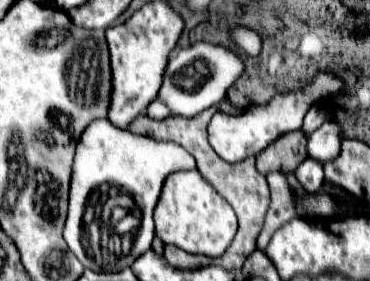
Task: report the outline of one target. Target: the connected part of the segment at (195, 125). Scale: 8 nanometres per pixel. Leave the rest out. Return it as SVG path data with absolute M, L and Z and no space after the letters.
M222 102L216 108L208 108L204 112L200 112L194 118L180 118L180 116L170 116L162 122L150 120L148 116L140 114L130 126L128 130L132 134L146 134L152 136L156 140L170 140L180 144L184 150L188 150L194 158L204 158L204 154L208 154L208 150L212 150L210 142L208 142L208 122L212 118L212 114L222 108L228 112L236 112L230 104Z

